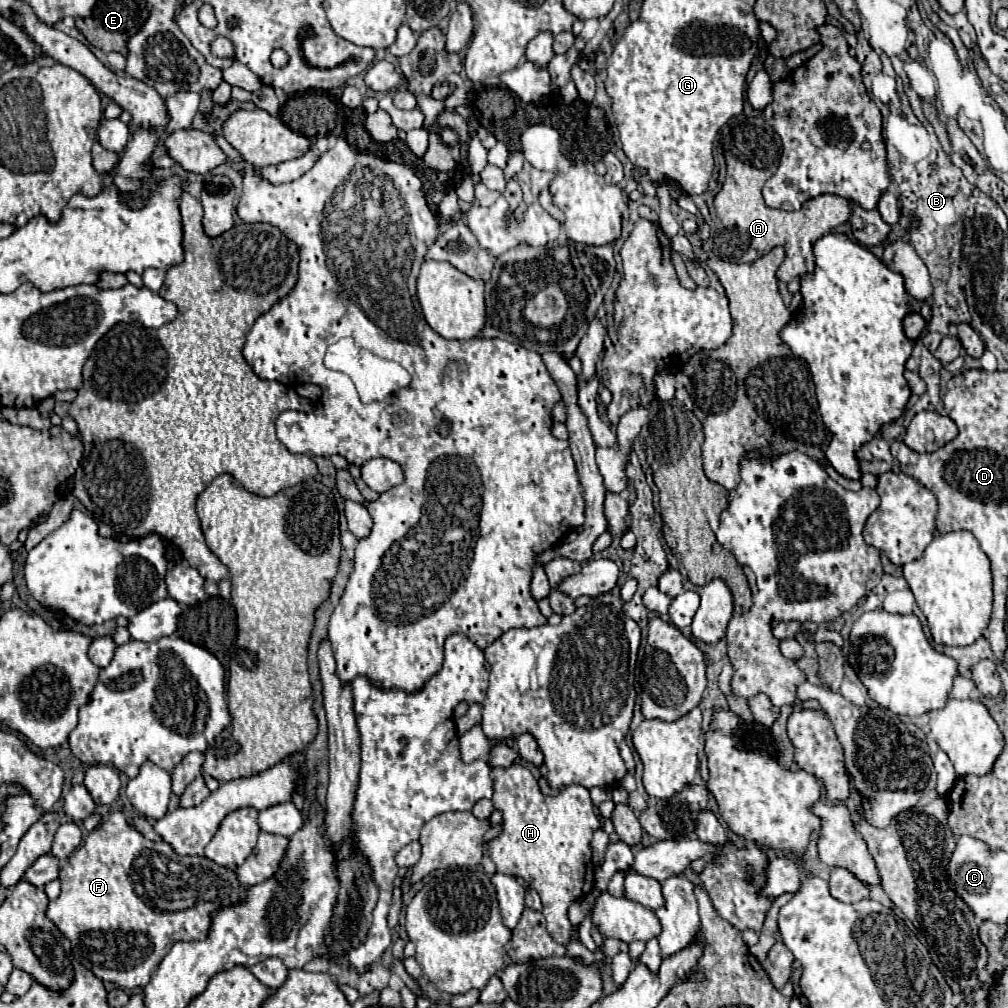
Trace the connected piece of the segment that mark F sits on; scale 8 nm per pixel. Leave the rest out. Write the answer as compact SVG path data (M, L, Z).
M113 811L109 819L103 821L77 851L73 851L61 867L59 879L61 895L55 901L49 901L47 917L71 941L77 963L121 989L145 987L163 955L167 955L178 940L207 939L215 911L243 903L247 891L247 885L237 879L235 869L221 867L207 857L179 857L169 843L155 843L143 837L127 823L121 811Z

